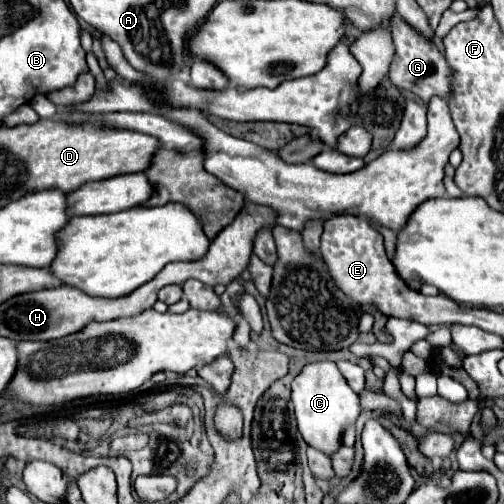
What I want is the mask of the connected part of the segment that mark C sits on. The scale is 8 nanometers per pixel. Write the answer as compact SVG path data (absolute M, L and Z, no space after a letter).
M335 362L307 364L291 384L291 402L295 406L295 418L303 440L331 456L341 446L343 430L359 416L359 396L343 382Z

